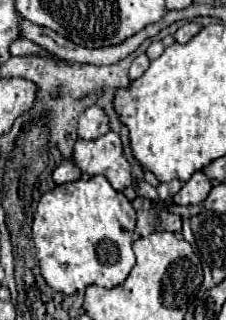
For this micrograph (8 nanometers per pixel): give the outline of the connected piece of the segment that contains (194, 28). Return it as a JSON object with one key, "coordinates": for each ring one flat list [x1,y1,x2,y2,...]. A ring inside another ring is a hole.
{"coordinates":[[187,22,187,24,183,24,183,26,173,34,173,38,175,38,175,42,179,42,179,44,187,44,195,34,199,34,201,28,203,28,203,26,197,24,197,22]]}

